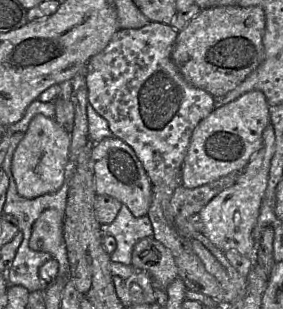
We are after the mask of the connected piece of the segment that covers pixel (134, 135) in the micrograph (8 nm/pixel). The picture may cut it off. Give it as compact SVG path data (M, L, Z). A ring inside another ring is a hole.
M150 22L138 29L118 29L107 46L98 54L94 55L86 65L85 79L88 91L88 102L95 111L102 116L109 125L114 137L117 137L132 147L136 156L142 163L152 185L169 183L170 180L180 178L185 156L190 144L193 130L198 123L207 117L214 109L214 97L203 89L190 85L181 75L174 64L171 53L177 37L176 31L170 24Z

